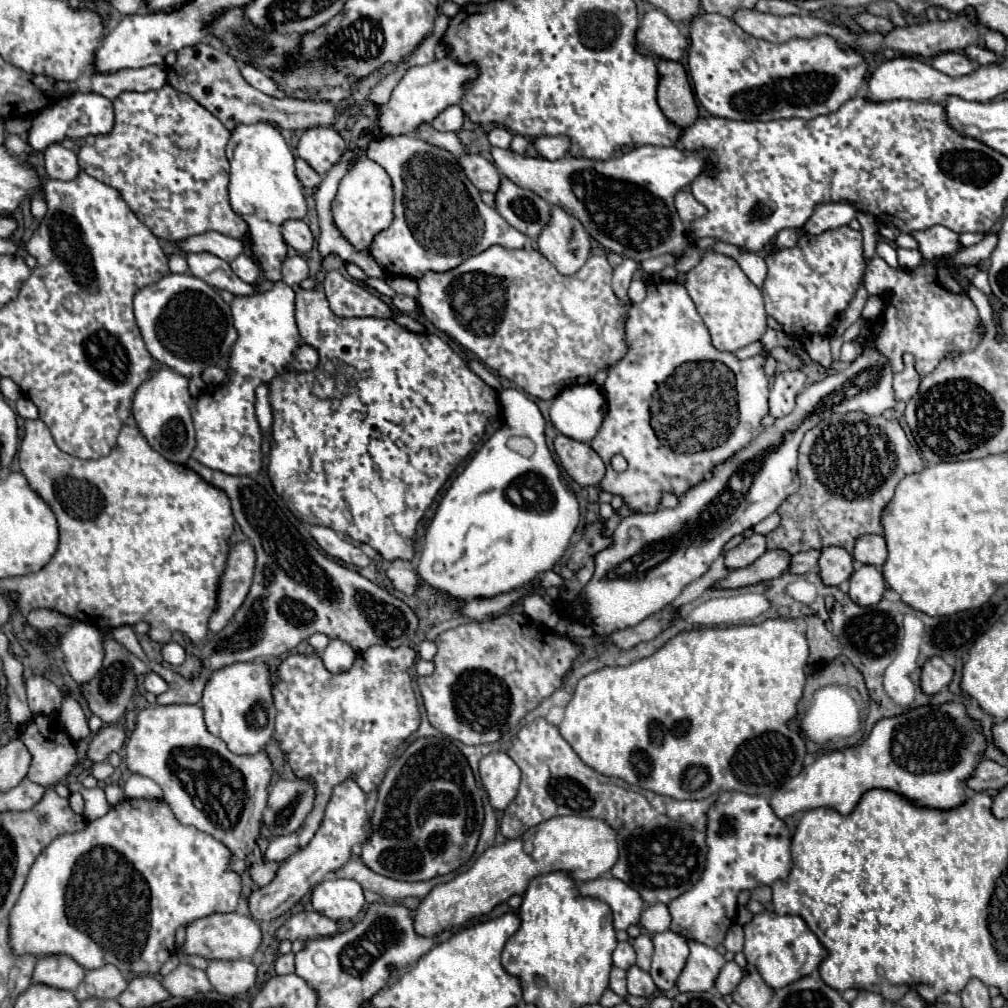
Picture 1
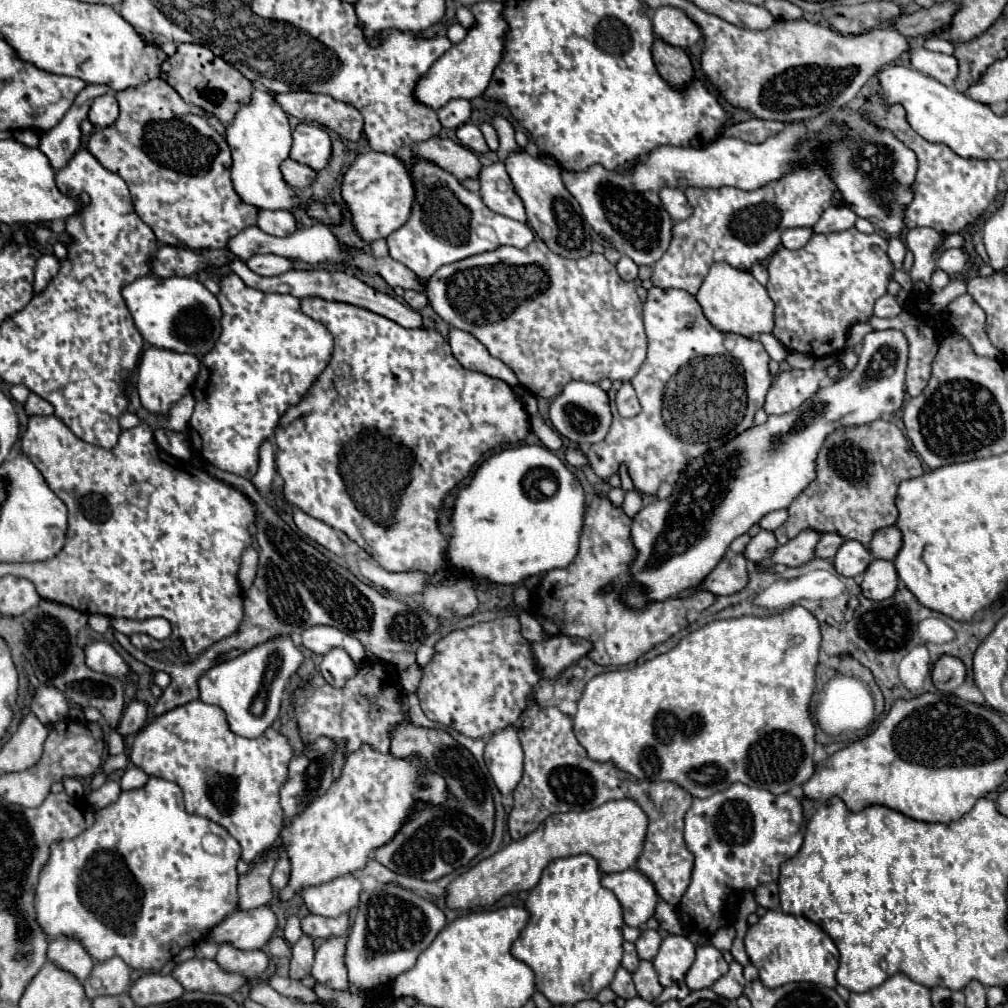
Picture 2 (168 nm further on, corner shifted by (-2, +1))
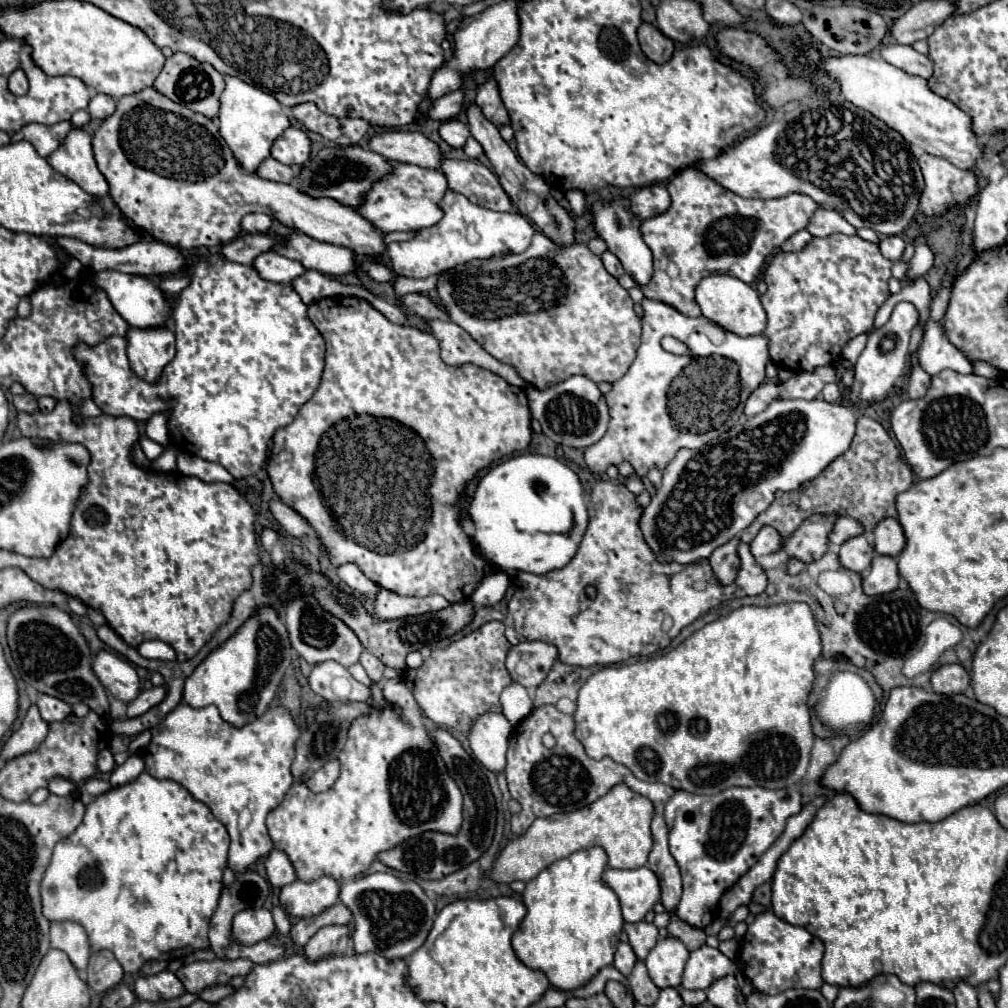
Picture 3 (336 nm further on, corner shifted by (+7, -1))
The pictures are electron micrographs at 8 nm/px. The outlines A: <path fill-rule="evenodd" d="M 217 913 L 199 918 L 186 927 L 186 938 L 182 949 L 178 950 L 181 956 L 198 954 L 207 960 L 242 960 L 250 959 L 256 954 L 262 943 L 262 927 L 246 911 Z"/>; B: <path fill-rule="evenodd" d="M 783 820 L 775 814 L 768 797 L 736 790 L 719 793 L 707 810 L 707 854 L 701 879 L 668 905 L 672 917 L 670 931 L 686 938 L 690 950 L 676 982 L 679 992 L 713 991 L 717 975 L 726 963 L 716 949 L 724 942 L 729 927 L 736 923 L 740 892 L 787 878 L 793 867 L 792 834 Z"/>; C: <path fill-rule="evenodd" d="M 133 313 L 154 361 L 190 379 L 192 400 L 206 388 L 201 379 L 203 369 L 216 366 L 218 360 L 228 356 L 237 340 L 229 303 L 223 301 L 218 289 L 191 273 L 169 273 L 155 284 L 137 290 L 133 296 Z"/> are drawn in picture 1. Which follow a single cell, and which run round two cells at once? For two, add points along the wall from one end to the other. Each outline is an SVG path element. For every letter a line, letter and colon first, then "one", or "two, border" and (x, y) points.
A: one
B: two, border (687, 939), (700, 941), (715, 949)
C: one

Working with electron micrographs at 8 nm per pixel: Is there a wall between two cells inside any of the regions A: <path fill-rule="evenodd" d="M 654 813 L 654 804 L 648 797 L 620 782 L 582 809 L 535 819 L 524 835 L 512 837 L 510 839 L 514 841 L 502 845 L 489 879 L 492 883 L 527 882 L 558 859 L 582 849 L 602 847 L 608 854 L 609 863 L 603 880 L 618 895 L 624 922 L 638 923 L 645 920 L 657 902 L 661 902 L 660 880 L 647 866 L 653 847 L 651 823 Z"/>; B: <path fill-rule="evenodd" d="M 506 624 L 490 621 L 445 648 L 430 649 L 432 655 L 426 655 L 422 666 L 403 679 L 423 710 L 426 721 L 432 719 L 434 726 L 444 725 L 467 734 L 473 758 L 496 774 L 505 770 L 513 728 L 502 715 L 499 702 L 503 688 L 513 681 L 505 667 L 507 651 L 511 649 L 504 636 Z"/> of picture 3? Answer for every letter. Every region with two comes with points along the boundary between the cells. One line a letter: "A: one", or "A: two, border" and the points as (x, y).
A: two, border (646, 866), (637, 868), (609, 868)
B: two, border (500, 712), (492, 710), (482, 712), (472, 722), (468, 733)

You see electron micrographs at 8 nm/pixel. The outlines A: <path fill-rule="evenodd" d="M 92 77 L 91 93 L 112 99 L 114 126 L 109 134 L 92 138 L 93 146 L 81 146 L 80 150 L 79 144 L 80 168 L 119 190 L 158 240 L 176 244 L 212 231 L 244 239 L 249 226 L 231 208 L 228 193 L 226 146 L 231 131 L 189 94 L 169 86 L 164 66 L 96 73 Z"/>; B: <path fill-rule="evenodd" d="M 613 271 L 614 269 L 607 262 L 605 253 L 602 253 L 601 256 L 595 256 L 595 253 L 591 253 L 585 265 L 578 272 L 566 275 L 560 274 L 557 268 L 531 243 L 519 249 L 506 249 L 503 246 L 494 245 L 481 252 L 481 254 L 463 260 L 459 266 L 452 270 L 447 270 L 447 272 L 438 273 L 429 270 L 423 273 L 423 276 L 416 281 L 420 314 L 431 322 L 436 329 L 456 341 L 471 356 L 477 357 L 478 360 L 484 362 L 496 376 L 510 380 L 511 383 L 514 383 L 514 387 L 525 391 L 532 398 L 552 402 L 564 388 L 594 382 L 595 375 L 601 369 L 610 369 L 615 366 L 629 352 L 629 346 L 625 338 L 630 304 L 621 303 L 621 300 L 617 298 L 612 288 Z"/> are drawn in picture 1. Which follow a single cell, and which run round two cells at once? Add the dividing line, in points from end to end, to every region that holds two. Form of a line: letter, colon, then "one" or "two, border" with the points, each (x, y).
A: two, border (166, 84), (156, 89), (144, 91), (121, 91), (112, 99)
B: one

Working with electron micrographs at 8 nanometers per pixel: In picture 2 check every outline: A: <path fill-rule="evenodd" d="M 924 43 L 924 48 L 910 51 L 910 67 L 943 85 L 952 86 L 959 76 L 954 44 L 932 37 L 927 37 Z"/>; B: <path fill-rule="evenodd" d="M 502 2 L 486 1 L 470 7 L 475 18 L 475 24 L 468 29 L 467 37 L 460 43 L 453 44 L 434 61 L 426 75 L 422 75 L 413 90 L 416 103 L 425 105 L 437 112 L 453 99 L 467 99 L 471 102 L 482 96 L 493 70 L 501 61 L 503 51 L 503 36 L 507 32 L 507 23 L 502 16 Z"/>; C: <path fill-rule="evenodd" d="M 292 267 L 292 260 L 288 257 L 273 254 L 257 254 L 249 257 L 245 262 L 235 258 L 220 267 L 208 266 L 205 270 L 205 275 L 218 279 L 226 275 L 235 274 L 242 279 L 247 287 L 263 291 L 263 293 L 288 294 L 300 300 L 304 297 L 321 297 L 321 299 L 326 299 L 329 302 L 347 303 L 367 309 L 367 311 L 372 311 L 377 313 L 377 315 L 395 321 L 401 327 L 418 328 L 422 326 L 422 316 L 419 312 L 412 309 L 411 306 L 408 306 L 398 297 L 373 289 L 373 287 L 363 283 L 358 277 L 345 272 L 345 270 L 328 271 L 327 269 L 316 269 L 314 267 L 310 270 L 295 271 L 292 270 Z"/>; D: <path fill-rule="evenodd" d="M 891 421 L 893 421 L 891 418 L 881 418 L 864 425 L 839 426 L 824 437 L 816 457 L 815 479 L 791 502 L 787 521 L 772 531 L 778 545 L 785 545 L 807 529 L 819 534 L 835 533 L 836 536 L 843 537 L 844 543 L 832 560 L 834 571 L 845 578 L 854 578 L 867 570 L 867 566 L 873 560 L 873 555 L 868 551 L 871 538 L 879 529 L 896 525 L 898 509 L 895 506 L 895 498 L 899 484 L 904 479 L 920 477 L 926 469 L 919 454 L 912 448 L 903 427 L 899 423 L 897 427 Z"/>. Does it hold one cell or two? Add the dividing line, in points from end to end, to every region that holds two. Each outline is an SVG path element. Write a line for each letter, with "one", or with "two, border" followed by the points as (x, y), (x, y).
A: two, border (924, 48), (939, 51), (953, 55)
B: one
C: two, border (244, 262), (250, 270), (263, 276), (271, 276), (291, 270)
D: two, border (844, 540), (857, 540), (867, 548)

